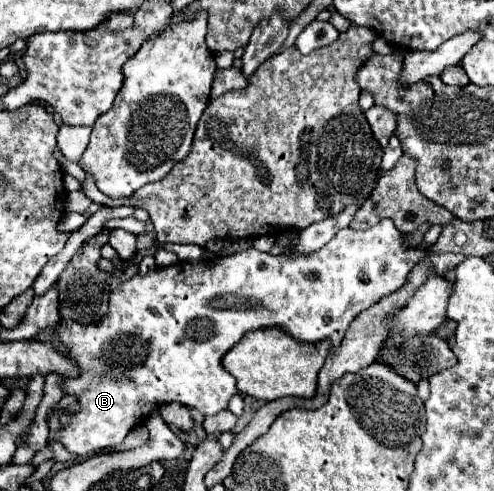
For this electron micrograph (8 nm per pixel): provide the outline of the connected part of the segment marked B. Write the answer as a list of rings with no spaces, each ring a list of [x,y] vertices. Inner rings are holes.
[[[382,219],[366,231],[346,227],[338,231],[326,247],[310,255],[270,255],[250,247],[220,259],[198,263],[180,261],[172,267],[160,267],[144,277],[136,275],[128,281],[120,281],[122,271],[118,269],[110,273],[110,311],[102,323],[88,327],[68,321],[58,323],[54,341],[60,341],[66,347],[66,355],[80,367],[80,377],[64,379],[64,393],[78,397],[80,411],[70,417],[70,423],[58,431],[56,439],[74,455],[118,445],[130,429],[140,425],[166,401],[182,401],[182,405],[202,415],[216,415],[228,407],[230,397],[236,393],[236,381],[224,371],[222,357],[248,331],[278,327],[300,341],[316,343],[320,339],[330,339],[332,345],[338,347],[352,319],[382,297],[400,289],[410,269],[420,263],[424,255],[424,251],[404,243],[404,237],[390,219]]]

